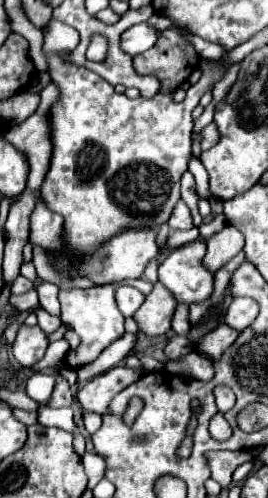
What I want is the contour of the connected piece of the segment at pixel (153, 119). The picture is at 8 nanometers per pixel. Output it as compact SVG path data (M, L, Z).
M49 53L47 59L49 59L49 75L51 79L57 83L59 91L61 91L61 99L59 103L55 103L55 107L51 109L51 127L53 127L53 139L55 139L55 153L51 157L51 167L49 167L49 173L43 181L43 187L41 187L41 199L51 207L51 211L55 213L61 213L63 219L65 219L65 241L69 243L67 251L69 253L77 253L79 251L79 259L85 257L85 255L91 255L93 251L97 251L103 243L107 243L111 237L119 235L121 231L127 231L127 229L141 229L141 227L159 227L163 223L169 221L171 213L173 213L173 207L177 205L177 201L181 199L179 195L179 179L183 175L183 171L187 171L187 165L189 165L189 159L191 159L191 129L193 129L193 119L191 119L191 111L199 105L199 99L201 95L213 87L217 81L221 81L229 69L229 65L221 63L219 61L201 61L201 79L189 87L187 91L187 97L185 101L181 103L175 103L169 95L163 95L163 93L157 93L155 97L151 99L145 99L145 97L137 97L137 99L129 99L127 95L119 95L115 93L113 85L109 85L107 81L103 81L99 75L87 71L85 67L71 67L71 63L67 63L63 59L65 53Z

